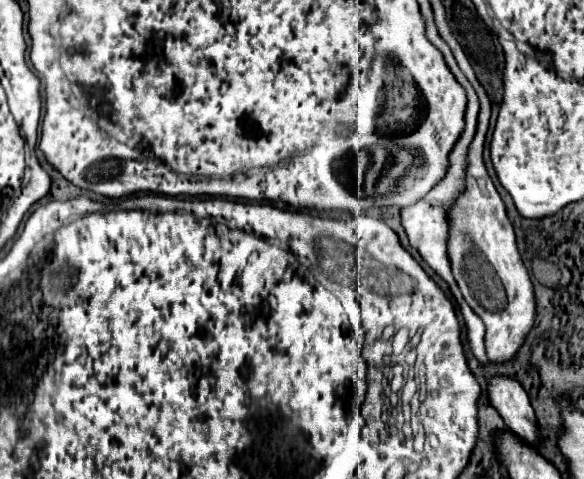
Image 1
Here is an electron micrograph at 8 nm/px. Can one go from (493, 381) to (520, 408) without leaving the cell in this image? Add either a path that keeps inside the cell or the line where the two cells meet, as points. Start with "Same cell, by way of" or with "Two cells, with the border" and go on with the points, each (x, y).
Same cell, by way of (516, 392)

